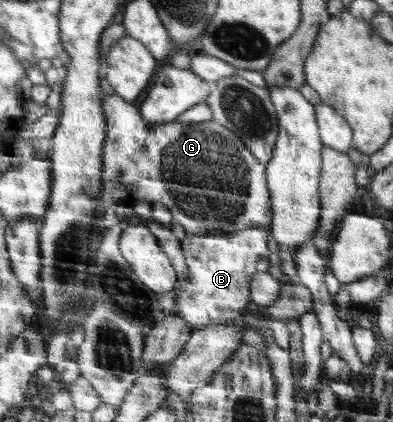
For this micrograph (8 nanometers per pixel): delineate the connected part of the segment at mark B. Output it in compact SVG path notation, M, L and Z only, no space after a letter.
M248 228L233 233L214 233L214 235L188 235L181 240L182 252L188 266L188 283L175 293L175 310L188 324L192 331L202 331L204 328L216 326L216 324L228 324L238 319L244 313L246 304L251 302L250 282L254 274L268 270L268 248L266 248L266 236L269 228Z

